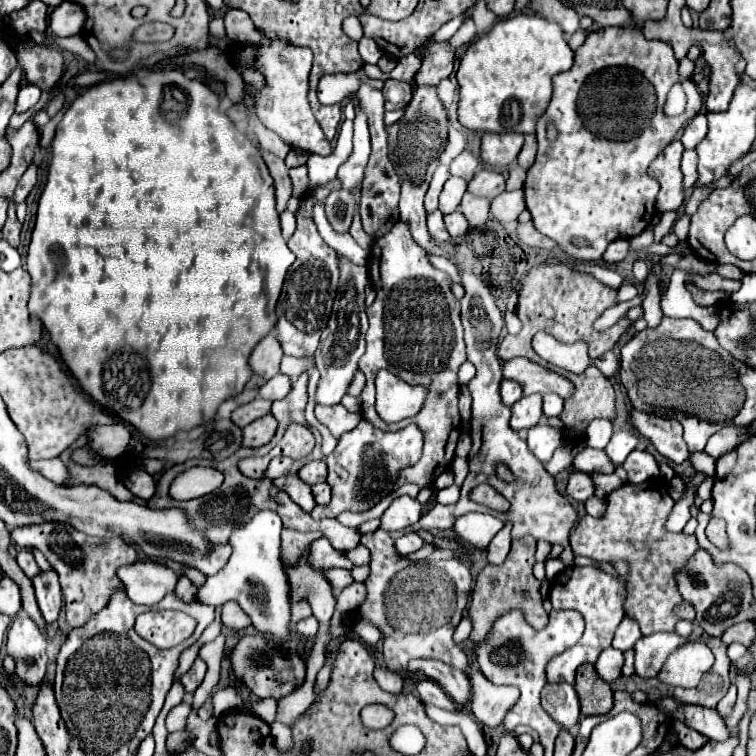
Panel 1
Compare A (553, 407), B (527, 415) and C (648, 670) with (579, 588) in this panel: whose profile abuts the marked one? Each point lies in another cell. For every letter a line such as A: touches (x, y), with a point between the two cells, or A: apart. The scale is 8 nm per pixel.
A: apart
B: apart
C: apart

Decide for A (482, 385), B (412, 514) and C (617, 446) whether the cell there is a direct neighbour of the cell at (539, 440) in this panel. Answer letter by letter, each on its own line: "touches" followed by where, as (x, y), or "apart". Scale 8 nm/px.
A: touches (532, 452)
B: apart
C: apart

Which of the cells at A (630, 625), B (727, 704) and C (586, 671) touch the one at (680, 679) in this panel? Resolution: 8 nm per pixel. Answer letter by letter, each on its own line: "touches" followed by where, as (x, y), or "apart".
A: apart
B: apart
C: apart

